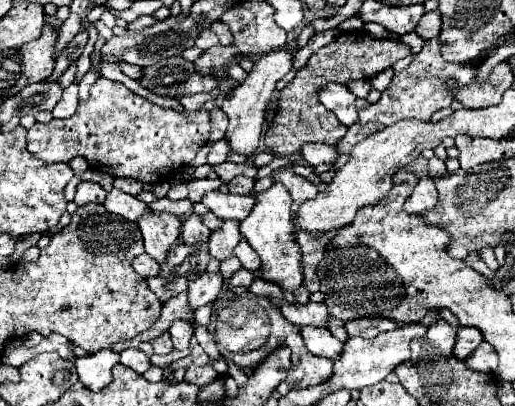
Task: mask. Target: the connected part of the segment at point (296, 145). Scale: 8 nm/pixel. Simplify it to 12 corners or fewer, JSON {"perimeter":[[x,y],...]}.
{"perimeter":[[341,33],[279,91],[267,149],[335,145],[347,127],[317,89],[371,79],[411,55],[401,41]]}

